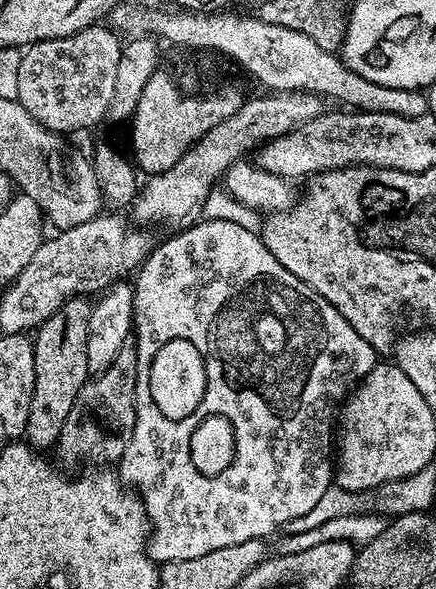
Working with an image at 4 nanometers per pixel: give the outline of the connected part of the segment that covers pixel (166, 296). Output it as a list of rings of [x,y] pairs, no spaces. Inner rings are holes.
[[[204,219],[196,223],[189,223],[184,226],[174,237],[169,237],[161,246],[154,248],[149,256],[141,262],[136,270],[137,281],[132,282],[133,287],[133,333],[135,334],[135,344],[137,346],[137,362],[139,363],[139,375],[137,376],[137,422],[135,423],[135,435],[131,435],[131,443],[127,443],[127,451],[123,451],[119,462],[119,476],[126,486],[132,487],[137,496],[145,505],[145,510],[149,516],[151,532],[149,534],[148,550],[149,556],[158,563],[166,561],[178,561],[179,559],[199,559],[207,555],[210,551],[219,551],[219,547],[235,547],[235,543],[247,543],[248,541],[259,541],[269,539],[276,529],[280,530],[289,521],[299,519],[299,515],[307,515],[319,499],[334,484],[335,472],[335,418],[338,416],[342,404],[354,388],[372,371],[374,365],[378,364],[379,354],[372,349],[339,315],[339,311],[319,291],[307,287],[303,279],[297,279],[271,251],[261,242],[257,233],[247,231],[244,227],[239,227],[239,223],[227,223],[223,219]],[[188,343],[193,344],[195,352],[201,356],[201,361],[205,364],[205,382],[203,382],[203,395],[199,397],[199,407],[201,411],[207,411],[213,419],[223,419],[227,421],[231,429],[231,457],[219,471],[203,471],[193,455],[193,437],[199,431],[201,421],[193,417],[192,411],[187,409],[187,415],[166,415],[155,413],[153,415],[153,403],[147,403],[149,411],[145,415],[145,399],[149,397],[151,387],[151,367],[155,367],[155,361],[159,353],[174,350],[175,347],[185,347]],[[159,415],[165,419],[167,427],[161,427],[159,431],[151,431],[157,425],[161,425]],[[151,417],[153,425],[145,421]]]

